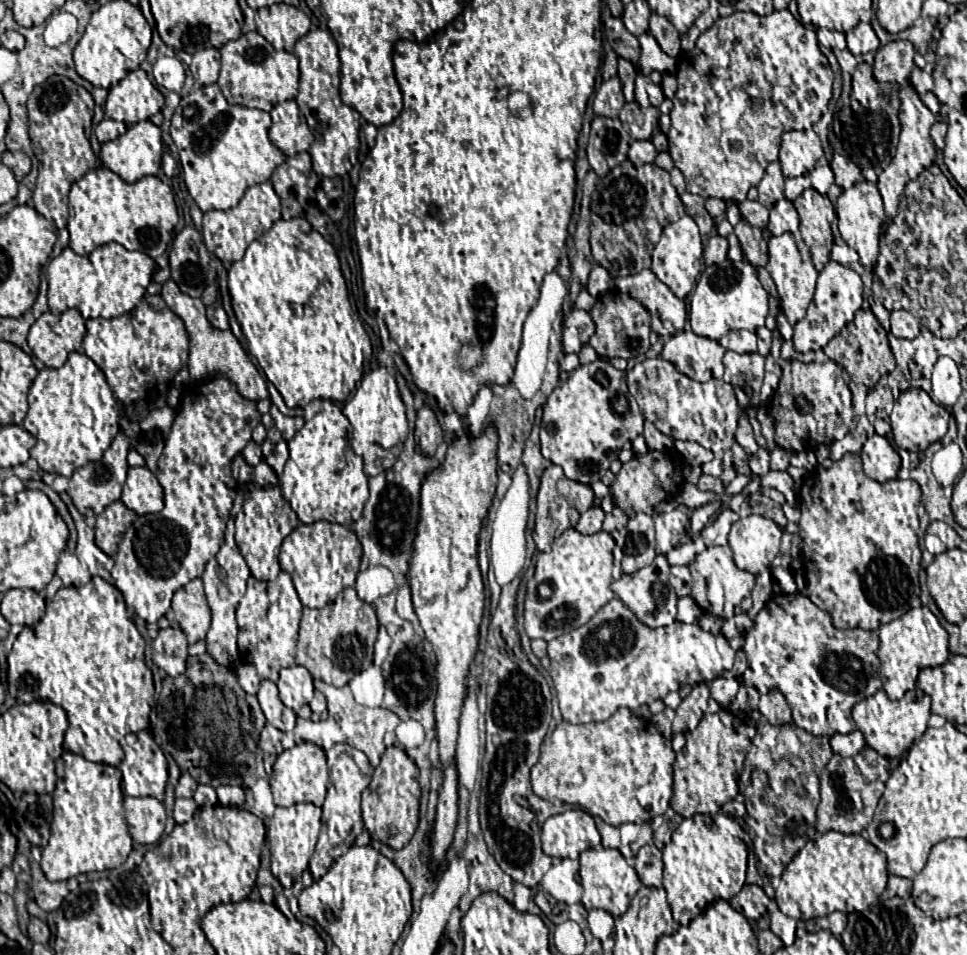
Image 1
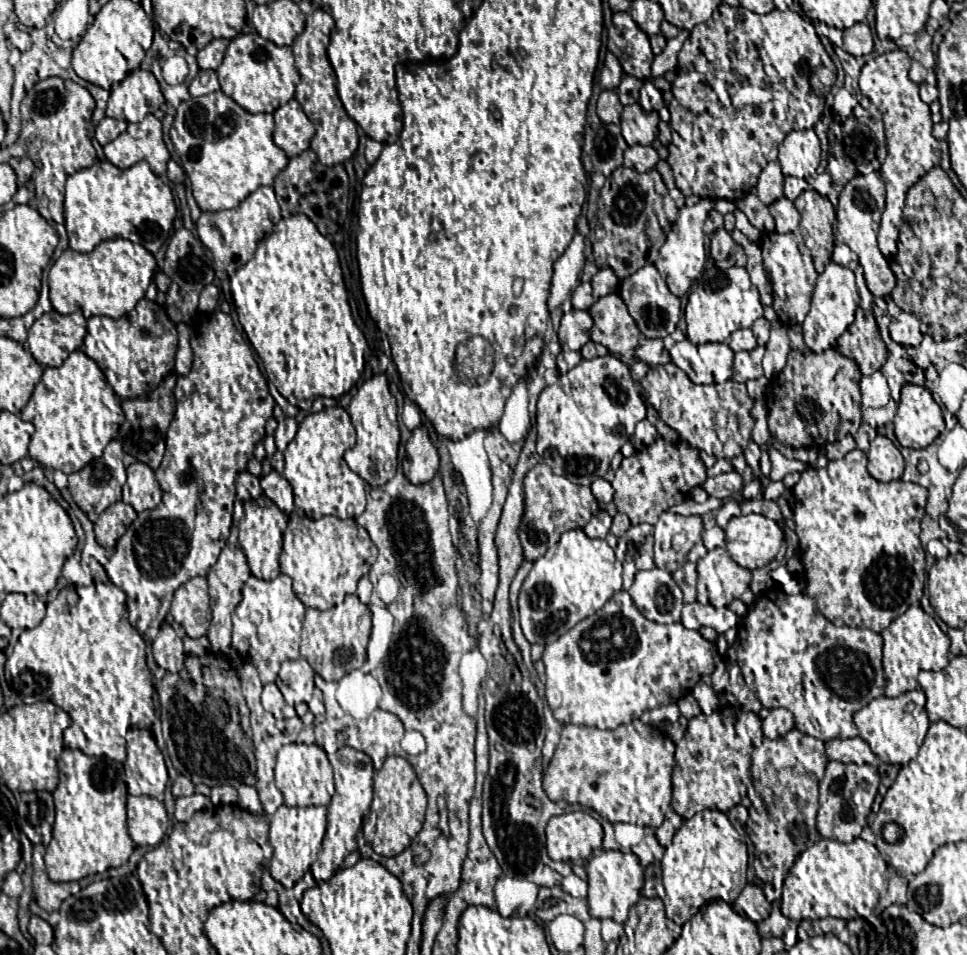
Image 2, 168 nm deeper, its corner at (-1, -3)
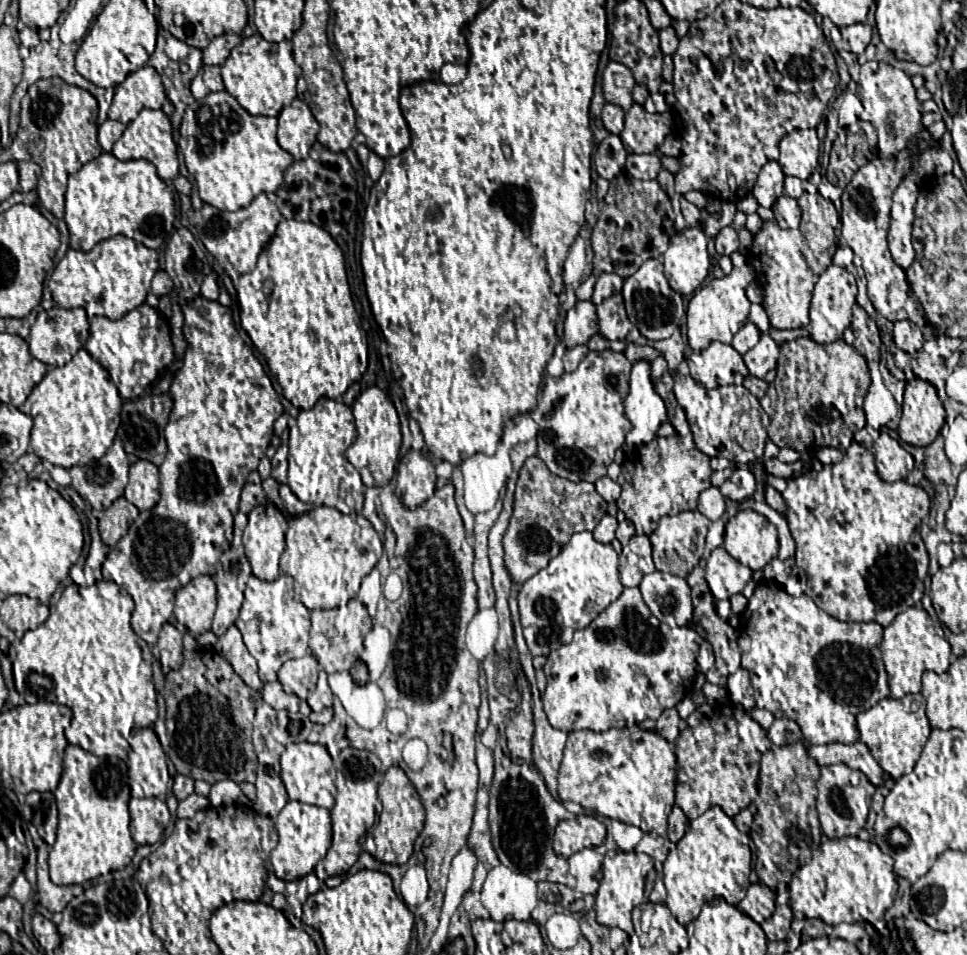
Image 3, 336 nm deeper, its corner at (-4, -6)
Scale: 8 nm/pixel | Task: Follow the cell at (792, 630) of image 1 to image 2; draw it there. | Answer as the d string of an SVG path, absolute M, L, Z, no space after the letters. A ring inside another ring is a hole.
M762 591L754 605L748 609L748 613L744 617L740 617L738 621L738 647L737 651L737 662L740 665L741 673L744 677L746 684L752 689L760 703L768 709L774 709L774 707L784 707L788 709L790 713L794 713L794 719L796 719L796 729L806 733L806 735L812 735L820 741L828 741L828 739L834 739L834 737L856 737L858 735L858 729L852 721L852 715L868 705L872 699L884 695L884 671L882 671L882 637L880 633L874 633L872 629L862 629L862 627L836 627L832 625L816 607L814 599L808 597L806 593L798 593L798 595L788 595L788 593L782 593L782 591Z

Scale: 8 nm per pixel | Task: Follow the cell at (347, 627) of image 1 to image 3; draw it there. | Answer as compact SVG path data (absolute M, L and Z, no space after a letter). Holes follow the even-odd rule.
M351 600L343 606L331 610L313 610L311 612L311 654L317 658L319 666L327 672L343 672L351 670L355 662L363 654L363 636L369 632L369 622L373 624L367 608L359 600Z

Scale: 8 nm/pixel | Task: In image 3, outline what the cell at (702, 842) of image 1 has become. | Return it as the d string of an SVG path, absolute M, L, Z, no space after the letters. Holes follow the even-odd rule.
M719 806L711 807L703 816L689 822L685 836L677 842L675 854L668 854L663 864L663 883L667 888L665 904L679 924L687 926L693 922L701 906L717 896L733 906L743 900L751 872L750 841Z

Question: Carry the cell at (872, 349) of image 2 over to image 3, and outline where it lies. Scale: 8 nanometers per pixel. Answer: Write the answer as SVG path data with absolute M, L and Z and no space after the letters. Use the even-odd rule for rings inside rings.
M857 304L853 306L853 322L845 332L845 342L849 342L861 356L865 356L867 362L881 358L879 328Z

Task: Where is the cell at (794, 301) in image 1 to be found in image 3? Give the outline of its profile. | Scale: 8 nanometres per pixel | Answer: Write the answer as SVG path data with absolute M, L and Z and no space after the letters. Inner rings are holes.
M775 220L763 222L761 230L753 238L753 246L749 252L749 264L755 268L757 278L763 286L765 302L763 308L769 314L769 322L779 330L807 328L809 326L809 304L813 286L817 282L817 274L807 266L805 256L799 250L799 242L803 234L799 230L781 230Z

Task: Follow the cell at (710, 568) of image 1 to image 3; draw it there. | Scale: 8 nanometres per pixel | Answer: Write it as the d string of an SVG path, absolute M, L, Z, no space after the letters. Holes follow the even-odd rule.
M724 547L716 548L707 558L705 578L715 596L715 600L727 600L733 594L743 592L745 584L751 580L751 570L739 564Z

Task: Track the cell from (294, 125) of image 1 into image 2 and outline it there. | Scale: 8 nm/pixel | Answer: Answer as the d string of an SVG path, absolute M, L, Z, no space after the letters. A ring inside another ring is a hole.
M296 99L288 101L286 105L278 107L274 111L276 131L274 131L274 143L288 155L300 155L310 147L310 141L316 133L310 119L304 115L300 103Z

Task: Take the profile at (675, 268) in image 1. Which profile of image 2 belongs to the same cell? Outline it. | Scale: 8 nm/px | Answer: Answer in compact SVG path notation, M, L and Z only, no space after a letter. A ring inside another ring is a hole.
M700 199L696 205L692 207L682 207L678 213L678 219L674 221L664 247L660 249L660 257L656 259L656 269L660 271L660 275L664 277L668 289L676 295L676 297L684 297L692 285L692 281L696 281L702 271L704 271L704 263L706 263L706 251L704 251L704 231L702 225L710 213L710 209L714 207L712 199Z

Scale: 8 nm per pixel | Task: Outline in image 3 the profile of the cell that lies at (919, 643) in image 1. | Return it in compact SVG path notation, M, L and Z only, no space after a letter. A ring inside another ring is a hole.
M915 606L899 614L891 622L891 626L885 628L881 652L883 652L883 662L885 662L887 676L889 676L891 698L903 698L905 694L917 694L921 690L921 674L925 670L943 674L949 668L949 658L951 658L949 642L937 636L929 614L923 608L915 608Z

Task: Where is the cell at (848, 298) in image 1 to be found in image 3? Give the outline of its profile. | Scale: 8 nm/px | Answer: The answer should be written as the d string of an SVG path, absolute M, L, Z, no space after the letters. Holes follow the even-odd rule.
M831 264L821 276L819 282L815 284L813 300L811 300L811 338L817 344L831 344L835 340L843 338L843 332L851 324L851 308L855 304L857 296L857 286L855 286L855 276L849 274L845 268Z

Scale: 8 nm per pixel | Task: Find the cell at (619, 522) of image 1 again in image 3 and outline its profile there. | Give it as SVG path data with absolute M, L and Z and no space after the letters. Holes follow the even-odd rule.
M625 520L625 522L621 522L619 524L619 528L617 528L617 540L623 544L623 546L627 546L627 542L629 542L629 538L635 534L635 528L631 526L631 522L629 520Z

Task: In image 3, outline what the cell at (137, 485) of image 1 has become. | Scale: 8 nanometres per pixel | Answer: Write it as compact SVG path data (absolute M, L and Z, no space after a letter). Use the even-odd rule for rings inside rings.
M139 460L129 468L129 484L124 497L139 510L149 510L159 502L159 470L147 460Z

